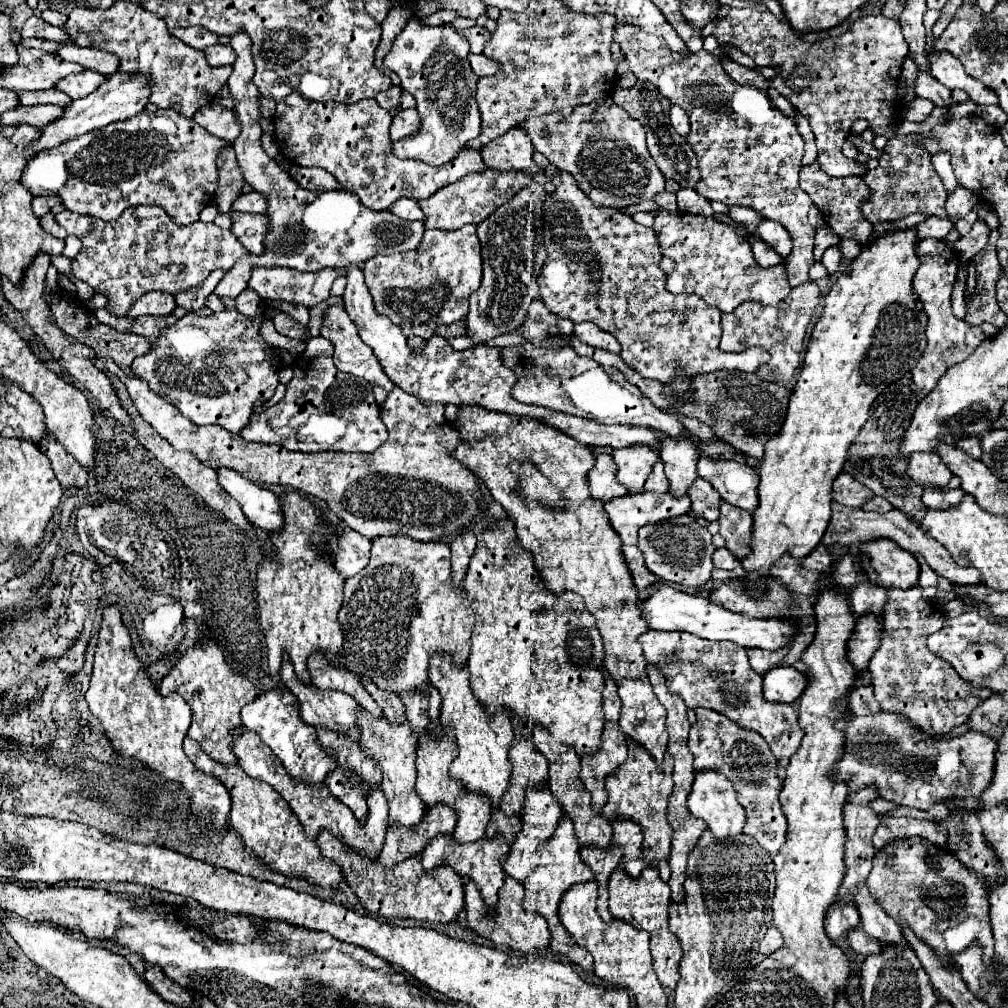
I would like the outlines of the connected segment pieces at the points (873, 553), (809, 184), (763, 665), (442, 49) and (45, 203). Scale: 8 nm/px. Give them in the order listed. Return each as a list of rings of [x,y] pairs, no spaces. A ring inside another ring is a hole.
[[[877,538],[859,544],[859,560],[867,578],[885,588],[911,588],[919,580],[915,556],[899,548],[893,540]]]
[[[811,164],[805,166],[801,170],[801,188],[811,196],[813,204],[821,210],[825,222],[835,230],[835,234],[839,238],[855,238],[859,242],[867,242],[871,232],[873,232],[873,224],[863,220],[863,214],[859,212],[859,204],[863,200],[867,200],[867,184],[863,182],[861,176],[849,176],[849,178],[833,178],[829,174],[825,174],[819,164]]]
[[[791,646],[781,648],[779,652],[763,652],[763,650],[751,648],[751,650],[747,650],[747,654],[749,654],[749,662],[751,662],[753,670],[759,672],[759,674],[765,674],[765,672],[769,672],[771,668],[775,668],[775,666],[781,664],[781,660],[783,660],[783,656],[789,652],[789,648],[791,648]]]
[[[411,18],[407,28],[397,36],[383,64],[397,72],[401,88],[415,96],[421,128],[415,134],[393,142],[395,156],[441,166],[453,160],[473,138],[481,134],[481,116],[475,102],[479,78],[473,74],[467,54],[469,42],[451,26],[431,28],[421,26],[417,18]]]
[[[57,194],[55,196],[35,196],[33,198],[33,212],[35,212],[35,216],[41,218],[43,214],[47,214],[57,204],[61,204],[61,200],[59,200]]]

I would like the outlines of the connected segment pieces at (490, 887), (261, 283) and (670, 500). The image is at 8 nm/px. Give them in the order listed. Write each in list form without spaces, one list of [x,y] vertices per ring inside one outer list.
[[[439,834],[439,836],[435,836],[429,844],[427,844],[427,848],[421,852],[421,858],[423,858],[423,866],[425,866],[425,870],[433,870],[439,862],[447,862],[457,874],[465,874],[465,876],[469,876],[475,884],[477,884],[477,888],[479,888],[479,892],[481,892],[481,896],[483,896],[483,900],[493,908],[495,904],[497,904],[497,892],[499,892],[499,888],[503,886],[503,880],[505,880],[505,872],[503,872],[503,864],[501,864],[501,860],[509,854],[509,842],[505,840],[505,836],[499,836],[499,834],[495,834],[495,838],[481,838],[481,840],[475,840],[475,842],[465,842],[465,844],[461,844],[461,842],[455,842],[453,838],[451,838],[451,834]]]
[[[255,268],[249,288],[263,300],[285,300],[307,308],[331,296],[331,284],[339,274],[331,268],[323,272],[295,272],[291,268]]]
[[[639,492],[639,494],[629,494],[607,502],[605,510],[621,542],[637,544],[637,530],[641,526],[691,512],[691,500],[689,496],[675,498],[669,492],[667,494]]]

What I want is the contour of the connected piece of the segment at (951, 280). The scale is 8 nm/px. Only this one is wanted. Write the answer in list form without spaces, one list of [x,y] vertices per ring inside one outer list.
[[[927,238],[927,240],[917,242],[915,254],[921,264],[913,276],[913,290],[917,292],[917,298],[923,304],[923,310],[929,322],[925,326],[927,348],[923,356],[919,358],[919,362],[915,364],[915,368],[911,368],[911,380],[917,386],[917,394],[925,398],[935,388],[939,378],[947,372],[947,368],[951,368],[955,362],[965,360],[981,342],[987,340],[987,334],[981,330],[981,326],[963,324],[963,320],[955,318],[951,310],[951,290],[957,278],[957,268],[959,268],[959,258],[955,256],[955,252],[945,242]]]

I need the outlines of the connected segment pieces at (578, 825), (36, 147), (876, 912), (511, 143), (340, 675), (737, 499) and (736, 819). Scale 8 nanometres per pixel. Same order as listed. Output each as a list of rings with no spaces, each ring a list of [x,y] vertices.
[[[533,724],[533,736],[535,736],[535,744],[539,746],[541,754],[547,758],[549,762],[549,790],[553,792],[553,796],[559,800],[561,808],[565,814],[571,816],[571,820],[575,820],[575,834],[579,838],[581,844],[597,844],[601,848],[609,846],[611,840],[611,824],[605,820],[605,816],[601,812],[595,812],[591,808],[591,794],[585,790],[581,778],[579,778],[579,756],[577,750],[567,746],[567,744],[559,744],[551,740],[551,734],[547,732],[547,728],[543,728],[541,724]]]
[[[127,72],[109,76],[107,84],[103,84],[103,88],[97,88],[91,96],[85,96],[81,100],[73,100],[71,108],[65,108],[63,120],[55,120],[55,124],[49,124],[47,128],[43,128],[41,138],[35,144],[31,144],[31,150],[41,152],[47,148],[53,148],[55,144],[61,144],[63,140],[87,134],[91,130],[103,128],[103,126],[117,122],[117,120],[131,118],[131,116],[139,114],[141,110],[145,110],[149,96],[151,96],[151,76],[127,74]]]
[[[859,884],[855,890],[855,904],[861,914],[861,926],[871,936],[881,940],[883,944],[895,944],[895,946],[907,946],[899,924],[887,916],[887,912],[875,904],[873,896],[869,894],[867,884]]]
[[[511,128],[499,140],[481,148],[485,166],[493,170],[523,170],[530,173],[533,168],[533,144],[521,128]]]
[[[311,654],[307,660],[307,672],[311,676],[311,682],[323,690],[333,688],[333,690],[341,690],[349,696],[353,696],[363,708],[367,708],[373,716],[381,716],[383,710],[379,708],[379,704],[367,694],[367,690],[361,686],[359,678],[355,674],[351,674],[345,668],[335,668],[331,666],[331,662],[321,656],[321,654]]]
[[[701,456],[697,464],[699,476],[709,480],[721,498],[737,508],[753,512],[757,506],[759,474],[755,468],[735,460],[717,460]]]
[[[705,768],[703,772],[695,774],[691,794],[687,796],[687,806],[695,818],[705,820],[705,824],[715,834],[715,838],[733,838],[741,834],[745,826],[745,810],[737,802],[737,792],[733,790],[733,784],[727,780],[727,776],[719,774],[717,770]]]

